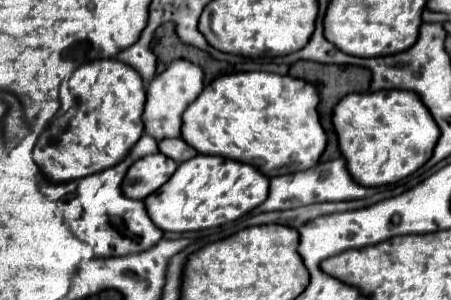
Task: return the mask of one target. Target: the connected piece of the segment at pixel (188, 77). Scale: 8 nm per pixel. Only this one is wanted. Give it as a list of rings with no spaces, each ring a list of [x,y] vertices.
[[[173,60],[161,74],[157,74],[147,84],[147,104],[143,112],[145,132],[155,140],[179,138],[181,136],[181,116],[187,106],[201,94],[203,90],[203,70],[189,60]]]

